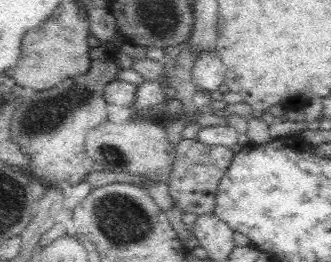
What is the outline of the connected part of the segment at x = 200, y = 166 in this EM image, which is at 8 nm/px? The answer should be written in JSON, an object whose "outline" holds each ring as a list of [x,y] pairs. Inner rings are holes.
{"outline":[[[181,138],[176,142],[176,158],[172,164],[172,172],[168,178],[168,191],[174,199],[174,203],[181,212],[192,212],[192,214],[205,215],[213,212],[216,208],[216,192],[220,179],[227,171],[233,156],[228,146],[208,146],[200,141],[183,140]]]}

